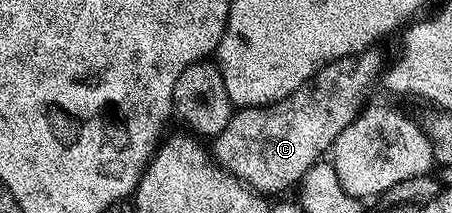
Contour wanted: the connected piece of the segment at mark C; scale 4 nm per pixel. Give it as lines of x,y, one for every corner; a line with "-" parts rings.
377,49
363,51
359,55
348,55
346,59
337,59
318,69
308,85
268,107
243,107
234,110
231,121
227,121
227,129
223,129
223,133
212,140
212,154
225,170
266,197
272,197
276,191
285,191
288,187
296,188
307,169
314,167
324,156
321,154
324,151
326,154
332,148
339,133
343,133
343,129
347,129
347,125
351,125
361,114
367,103
365,94
372,89
376,79
378,82
382,71
383,63
381,67
381,55

